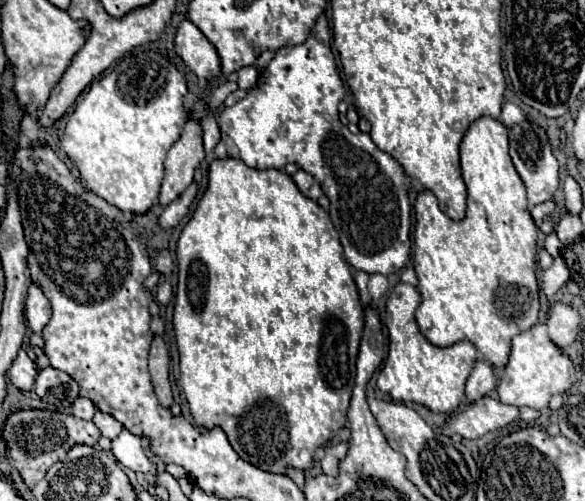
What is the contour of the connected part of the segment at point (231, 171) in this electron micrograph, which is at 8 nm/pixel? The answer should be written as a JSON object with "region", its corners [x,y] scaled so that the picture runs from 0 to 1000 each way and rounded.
{"region":[[[400,313],[366,317],[356,329],[356,373],[345,397],[338,401],[325,441],[315,449],[308,465],[301,493],[301,521],[304,521],[304,577],[297,601],[297,661],[308,705],[304,764],[318,788],[332,840],[356,856],[376,852],[386,864],[400,900],[417,920],[451,940],[489,944],[489,932],[526,936],[533,928],[533,904],[588,852],[598,788],[605,776],[615,673],[622,657],[622,617],[612,597],[609,565],[602,557],[598,533],[585,513],[585,489],[578,481],[578,465],[561,425],[540,401],[523,397],[523,389],[516,389],[509,373],[503,373],[499,353],[479,337],[444,341],[421,333],[414,317]]]}

